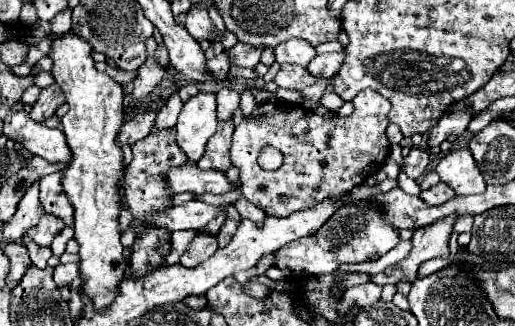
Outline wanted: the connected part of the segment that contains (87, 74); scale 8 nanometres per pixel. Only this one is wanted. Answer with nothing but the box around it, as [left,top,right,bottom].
[47,32,127,310]

